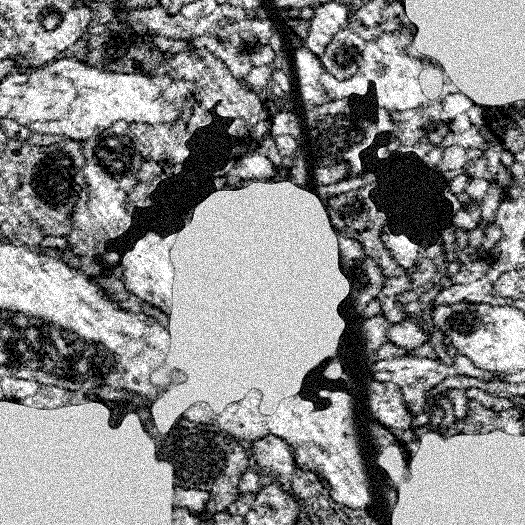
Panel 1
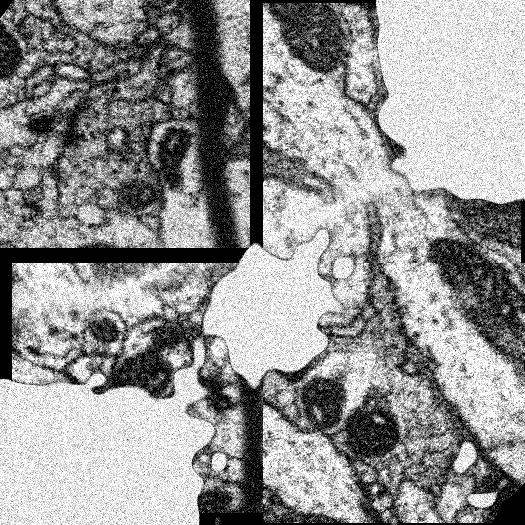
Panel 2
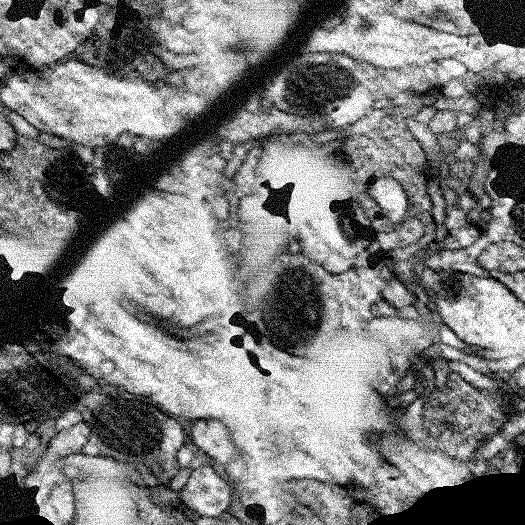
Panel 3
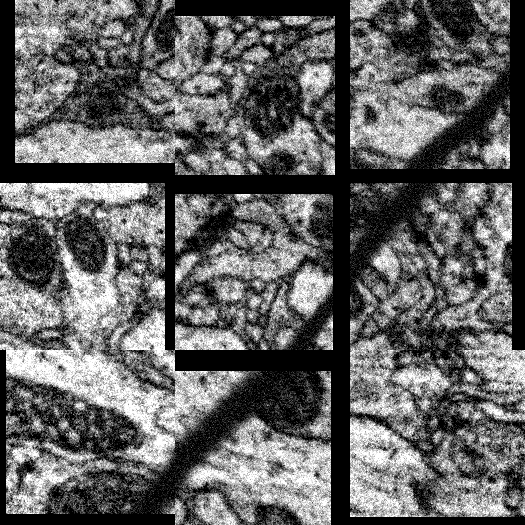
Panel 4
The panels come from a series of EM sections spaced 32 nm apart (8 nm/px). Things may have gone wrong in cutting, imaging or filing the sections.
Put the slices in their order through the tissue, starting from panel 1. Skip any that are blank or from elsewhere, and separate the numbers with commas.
1, 3, 4, 2

